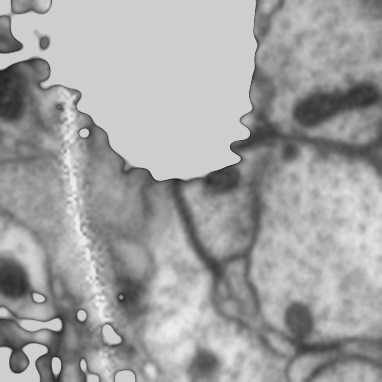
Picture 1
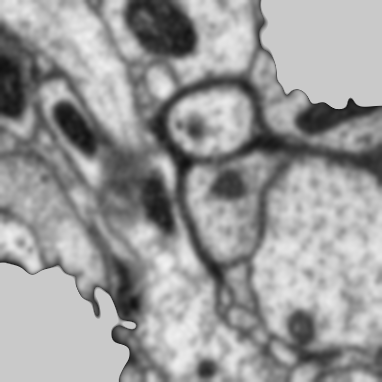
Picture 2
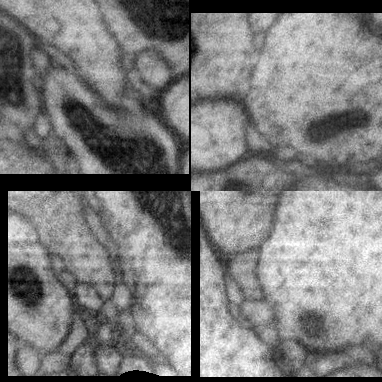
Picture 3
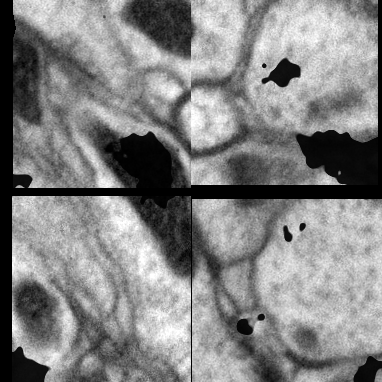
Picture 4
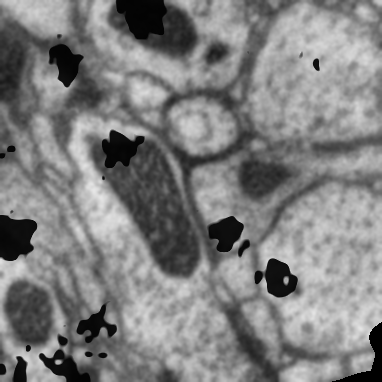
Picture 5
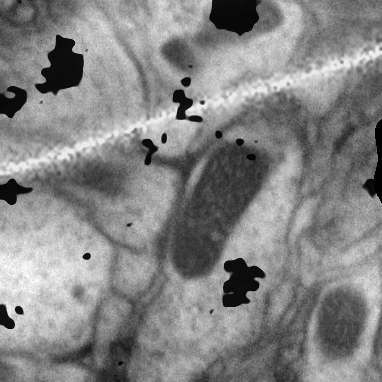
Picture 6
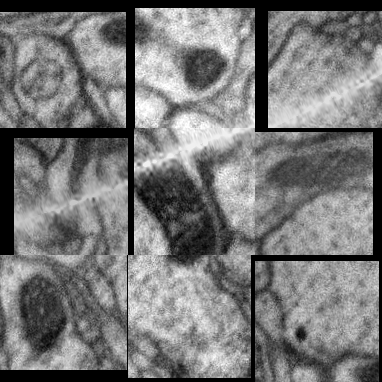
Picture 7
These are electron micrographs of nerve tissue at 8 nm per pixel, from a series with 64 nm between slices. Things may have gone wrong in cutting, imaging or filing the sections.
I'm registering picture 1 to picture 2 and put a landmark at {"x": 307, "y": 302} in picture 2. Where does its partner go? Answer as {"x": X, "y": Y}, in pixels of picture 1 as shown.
{"x": 305, "y": 295}

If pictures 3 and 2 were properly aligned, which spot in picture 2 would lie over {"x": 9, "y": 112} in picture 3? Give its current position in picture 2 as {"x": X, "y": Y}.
{"x": 12, "y": 129}

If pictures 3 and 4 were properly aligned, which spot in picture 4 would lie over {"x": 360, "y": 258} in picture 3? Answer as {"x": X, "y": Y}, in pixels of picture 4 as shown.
{"x": 352, "y": 271}

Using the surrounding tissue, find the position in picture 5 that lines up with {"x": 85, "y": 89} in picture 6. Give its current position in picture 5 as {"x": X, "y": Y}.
{"x": 304, "y": 91}

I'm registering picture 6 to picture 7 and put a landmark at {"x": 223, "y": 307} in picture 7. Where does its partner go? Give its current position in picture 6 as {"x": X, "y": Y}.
{"x": 153, "y": 317}

